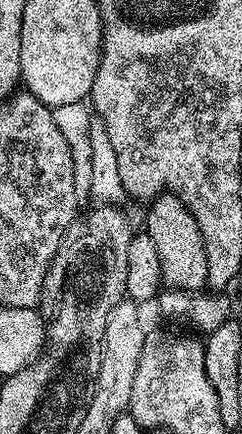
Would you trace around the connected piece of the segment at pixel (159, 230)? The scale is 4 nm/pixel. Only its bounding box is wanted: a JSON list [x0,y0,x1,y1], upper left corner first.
[145,192,209,292]

